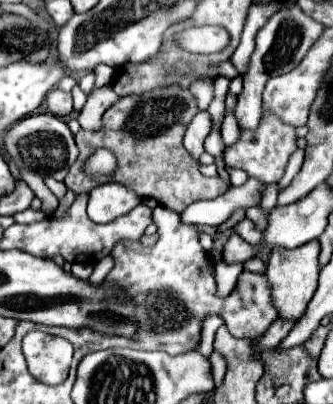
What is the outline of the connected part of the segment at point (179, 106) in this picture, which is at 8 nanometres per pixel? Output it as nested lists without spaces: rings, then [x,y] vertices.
[[[178,84],[120,98],[104,112],[100,130],[80,130],[76,134],[80,156],[72,164],[64,184],[68,186],[68,190],[74,192],[74,196],[89,193],[100,184],[96,182],[96,178],[85,173],[82,192],[82,162],[86,162],[86,158],[94,152],[94,148],[102,146],[112,150],[114,156],[118,156],[116,174],[114,178],[110,176],[108,182],[122,184],[140,198],[154,198],[158,200],[160,206],[166,206],[178,214],[184,212],[196,200],[218,198],[230,188],[228,182],[224,182],[224,178],[220,176],[216,178],[202,176],[198,170],[198,162],[192,160],[186,148],[182,146],[186,126],[198,112],[200,110],[196,106],[196,98],[192,98],[188,88],[182,88]]]

